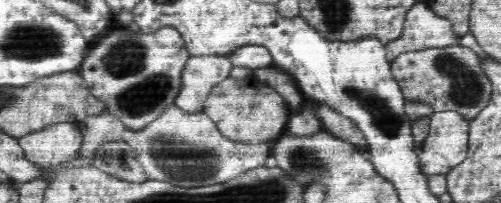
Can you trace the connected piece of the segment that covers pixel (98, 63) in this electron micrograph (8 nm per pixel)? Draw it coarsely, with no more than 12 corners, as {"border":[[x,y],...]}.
{"border":[[115,29],[78,72],[108,114],[143,130],[176,102],[181,32]]}

